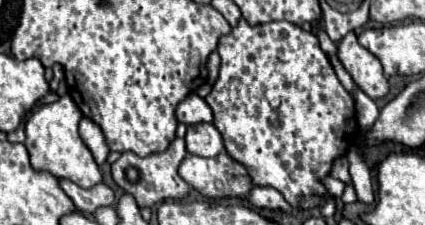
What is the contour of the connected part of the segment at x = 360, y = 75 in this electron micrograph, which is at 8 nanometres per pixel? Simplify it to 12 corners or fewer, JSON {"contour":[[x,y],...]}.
{"contour":[[347,33],[337,57],[371,97],[385,97],[389,83],[375,55]]}

